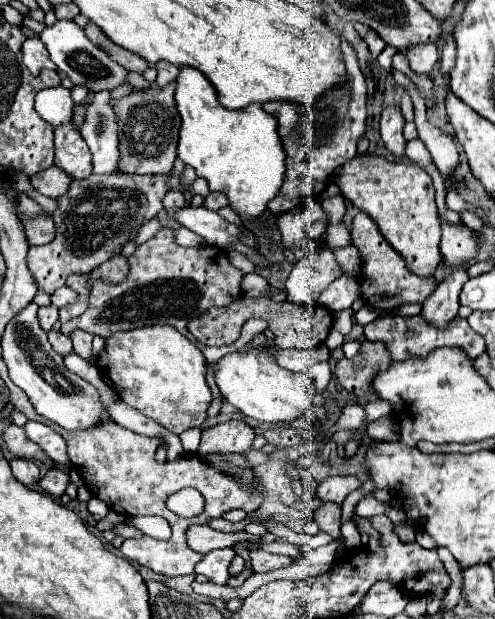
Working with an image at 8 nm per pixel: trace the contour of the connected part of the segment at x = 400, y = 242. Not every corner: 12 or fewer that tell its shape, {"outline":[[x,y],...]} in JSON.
{"outline":[[355,156],[333,174],[409,272],[433,276],[441,224],[429,174]]}

